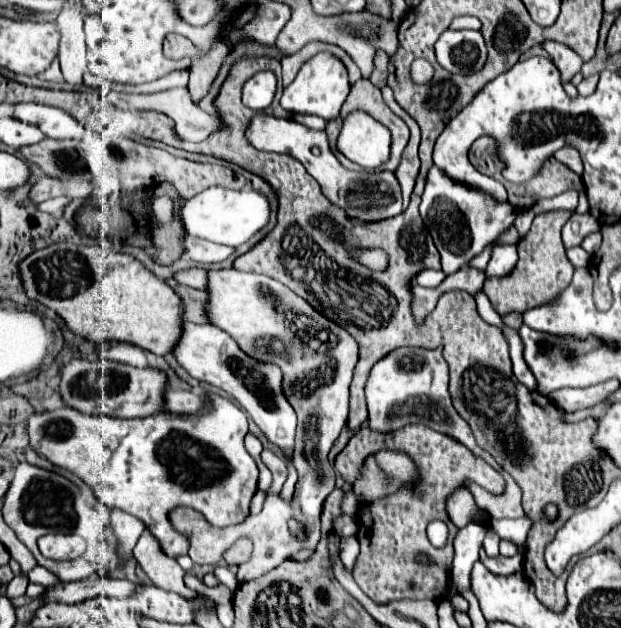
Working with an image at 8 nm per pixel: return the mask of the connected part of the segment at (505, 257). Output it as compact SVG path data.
M498 245L498 247L494 247L492 259L486 267L486 277L490 277L490 275L508 275L514 269L516 261L518 261L516 245Z

